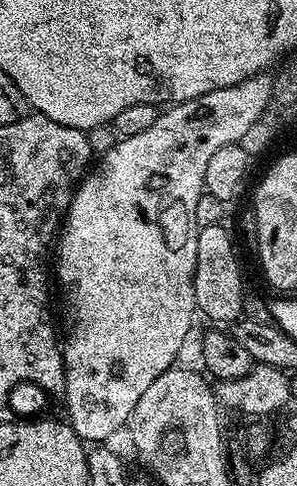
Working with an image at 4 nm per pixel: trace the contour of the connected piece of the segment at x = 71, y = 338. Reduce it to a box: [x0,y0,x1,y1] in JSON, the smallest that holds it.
[53,76,273,444]

